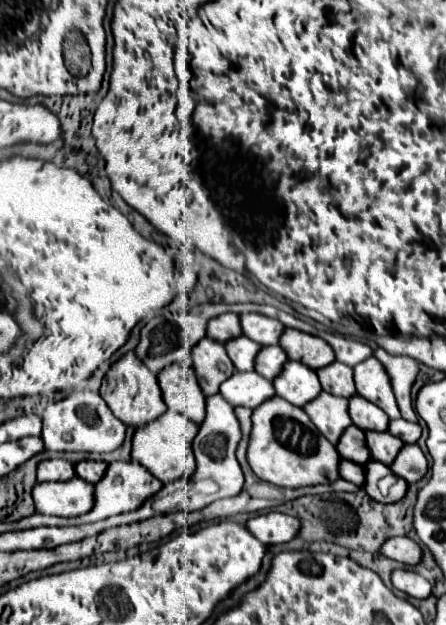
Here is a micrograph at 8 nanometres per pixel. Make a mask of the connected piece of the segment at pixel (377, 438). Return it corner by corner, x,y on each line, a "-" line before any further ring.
366,432
366,444
372,454
372,460
378,460
386,466
390,466
394,462
396,454
404,446
400,442
400,438
392,436
390,432

